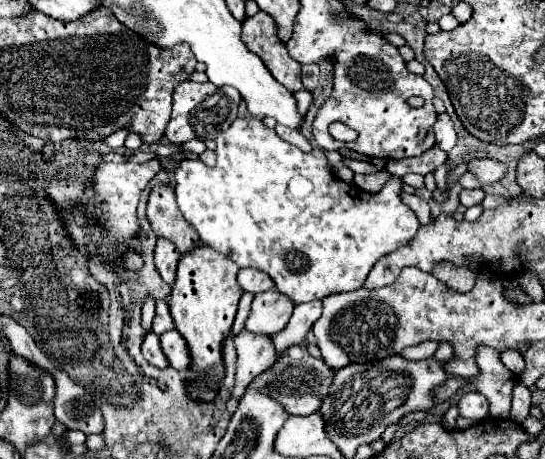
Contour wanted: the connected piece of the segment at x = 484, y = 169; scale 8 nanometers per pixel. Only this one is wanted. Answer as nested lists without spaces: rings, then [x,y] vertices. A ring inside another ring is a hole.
[[[473,159],[469,163],[467,171],[475,175],[475,179],[481,183],[481,187],[485,187],[485,185],[493,185],[493,183],[501,181],[507,173],[507,165],[503,161],[495,161],[495,159]]]

